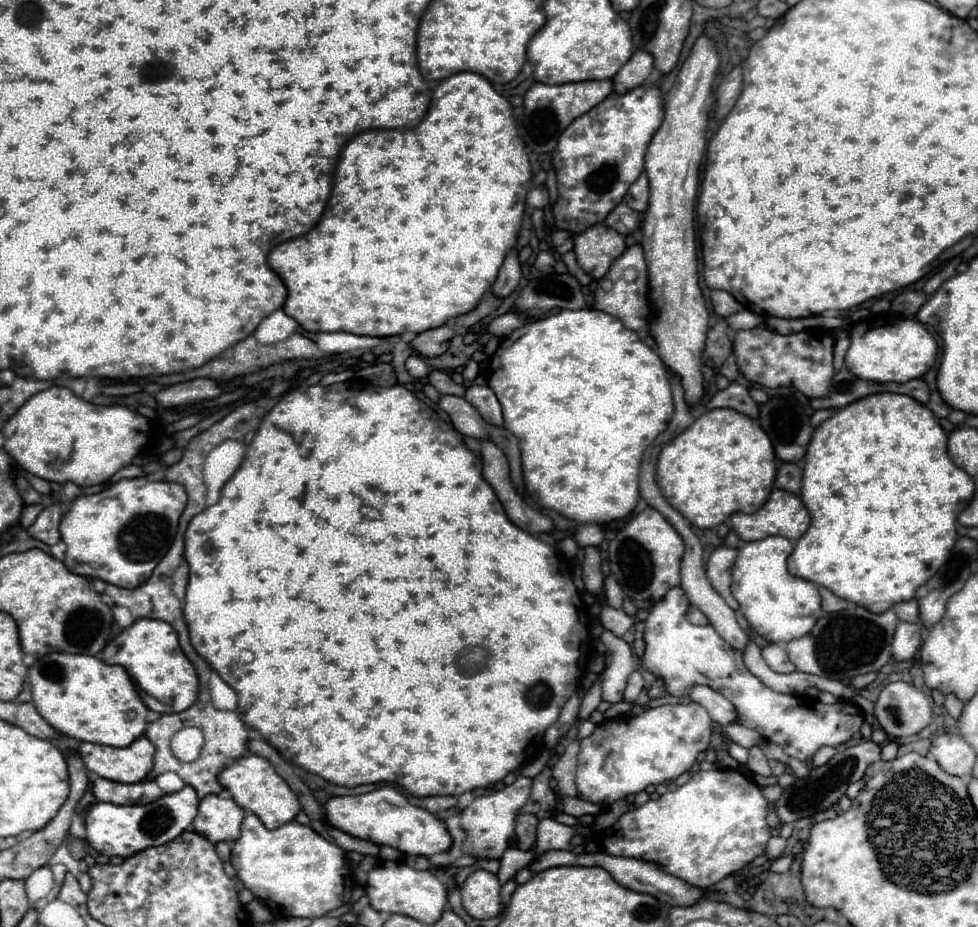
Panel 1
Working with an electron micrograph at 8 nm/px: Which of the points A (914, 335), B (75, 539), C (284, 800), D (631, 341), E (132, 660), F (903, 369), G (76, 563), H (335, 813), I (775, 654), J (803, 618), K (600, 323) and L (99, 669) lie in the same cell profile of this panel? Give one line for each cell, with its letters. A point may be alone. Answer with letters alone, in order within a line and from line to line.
A F
B G
C
D K
E
H
I
J
L

